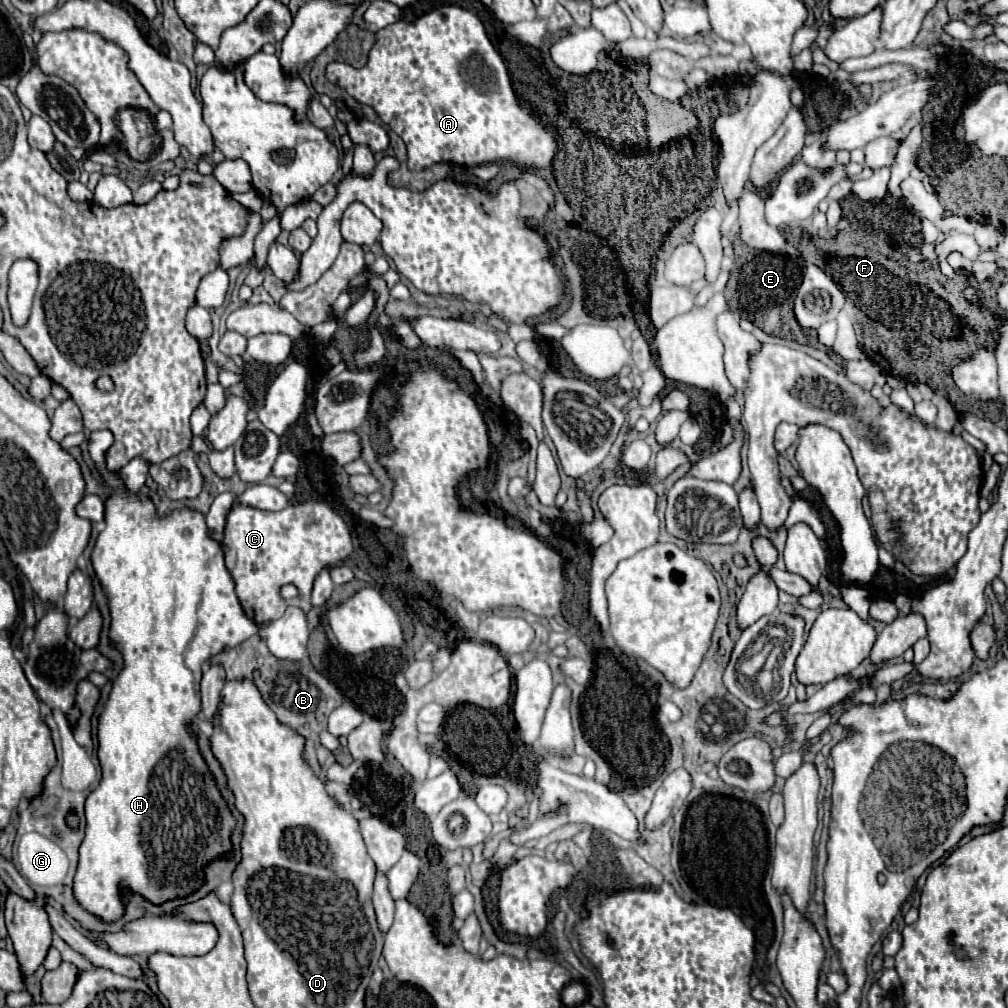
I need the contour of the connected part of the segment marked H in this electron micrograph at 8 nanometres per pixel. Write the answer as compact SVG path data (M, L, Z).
M97 430L97 432L91 432L91 438L89 438L89 454L91 458L101 466L101 472L105 476L105 484L109 488L113 488L111 492L111 498L107 500L107 510L105 510L105 522L107 522L107 528L99 534L97 538L97 546L93 548L93 554L91 554L91 560L93 560L93 568L95 568L95 574L97 578L101 580L103 588L105 588L105 594L109 598L109 608L111 608L111 640L115 640L117 648L123 652L123 660L125 660L125 668L123 672L117 676L117 680L113 682L113 690L109 694L109 700L105 704L105 710L103 714L99 716L99 730L97 730L97 738L99 738L99 750L97 750L97 756L99 756L99 762L101 762L101 772L103 772L103 778L99 782L99 786L87 796L85 800L85 818L87 818L87 826L85 826L85 840L79 848L79 868L77 868L77 874L75 874L75 884L73 884L73 894L75 898L91 912L91 914L97 914L101 916L105 922L113 922L117 920L121 914L123 914L123 902L119 898L119 892L121 888L131 888L135 892L139 892L141 896L145 896L147 900L155 902L155 904L161 904L165 900L171 900L175 896L187 896L191 890L199 888L201 882L203 882L203 862L209 862L213 860L217 854L223 854L223 852L229 852L231 850L231 842L229 842L229 834L235 826L235 818L231 816L229 808L225 806L209 770L207 770L207 764L203 760L203 756L199 754L199 748L193 740L193 736L185 730L185 724L187 720L193 720L201 708L201 698L199 698L199 680L201 680L201 666L203 662L221 652L223 648L233 648L241 642L245 642L247 638L251 638L255 632L257 632L257 624L245 616L243 608L241 608L241 602L237 602L239 598L235 596L235 586L233 586L233 578L229 574L229 570L225 568L225 560L223 560L223 550L221 546L211 540L207 536L207 528L205 528L205 516L199 514L199 512L193 512L189 508L183 508L183 510L175 510L171 512L165 520L159 520L157 518L157 512L155 512L155 506L151 502L141 502L137 496L131 496L123 490L121 486L121 480L109 472L105 468L105 450L113 444L113 434L111 430Z

